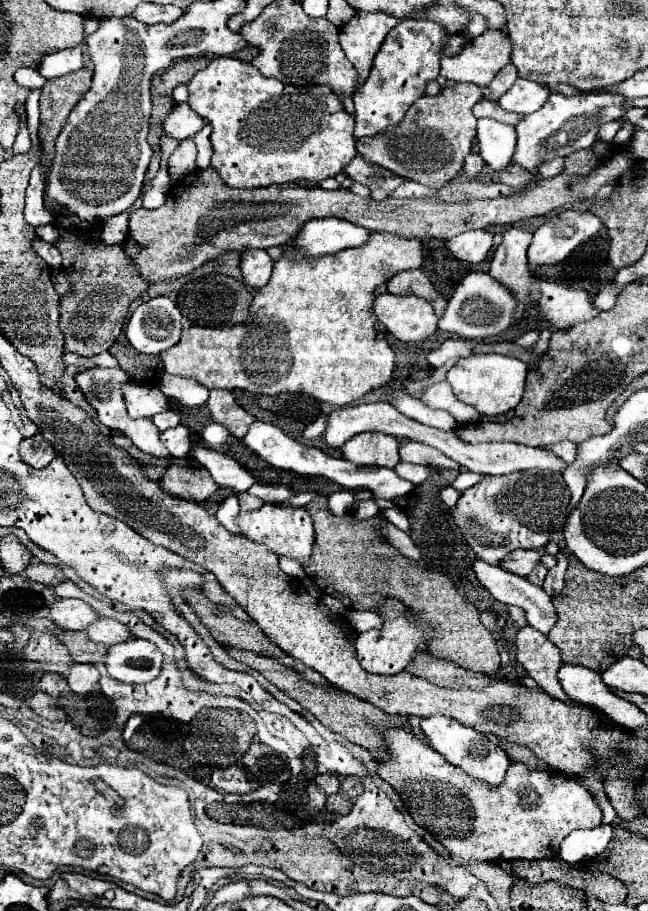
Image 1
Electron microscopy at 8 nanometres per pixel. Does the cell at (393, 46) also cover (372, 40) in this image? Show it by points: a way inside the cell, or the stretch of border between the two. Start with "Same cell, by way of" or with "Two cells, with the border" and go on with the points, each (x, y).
Two cells, with the border (355, 91), (358, 91), (366, 83), (374, 58), (380, 51), (388, 32), (398, 22), (401, 22), (401, 19)

